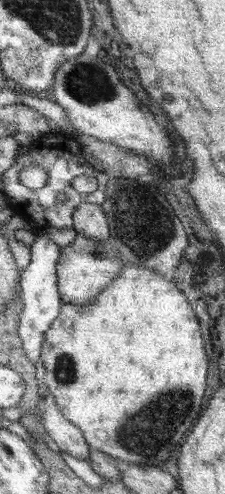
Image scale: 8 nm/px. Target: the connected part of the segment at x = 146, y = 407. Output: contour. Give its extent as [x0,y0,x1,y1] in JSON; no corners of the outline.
[41,263,209,466]

